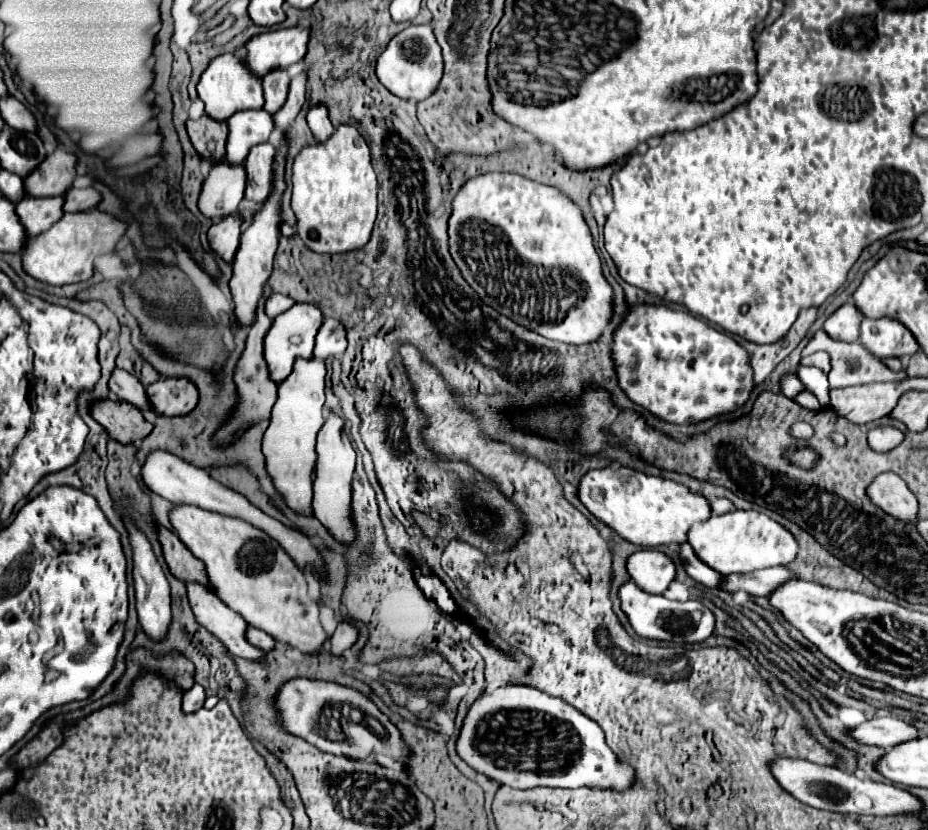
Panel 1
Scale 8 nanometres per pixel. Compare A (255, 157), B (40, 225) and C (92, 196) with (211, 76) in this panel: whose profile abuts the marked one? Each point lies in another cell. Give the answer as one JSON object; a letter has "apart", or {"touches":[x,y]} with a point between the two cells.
{"A":"apart","B":"apart","C":"apart"}

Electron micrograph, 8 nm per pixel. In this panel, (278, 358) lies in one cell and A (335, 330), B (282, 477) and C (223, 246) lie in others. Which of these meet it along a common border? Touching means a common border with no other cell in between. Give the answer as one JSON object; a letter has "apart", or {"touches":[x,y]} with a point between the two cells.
{"A":{"touches":[315,338]},"B":{"touches":[293,366]},"C":"apart"}

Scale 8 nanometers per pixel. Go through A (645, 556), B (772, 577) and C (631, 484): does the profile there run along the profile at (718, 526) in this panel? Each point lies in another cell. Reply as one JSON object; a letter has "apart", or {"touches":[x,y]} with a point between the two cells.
{"A":"apart","B":{"touches":[757,570]},"C":{"touches":[695,524]}}

